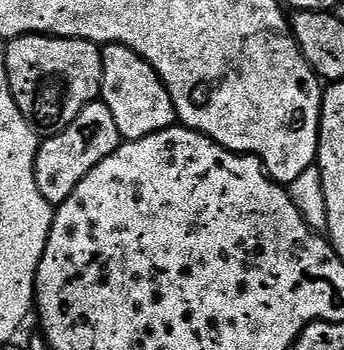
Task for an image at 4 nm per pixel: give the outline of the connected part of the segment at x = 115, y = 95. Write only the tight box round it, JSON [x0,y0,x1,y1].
[99,45,177,141]

